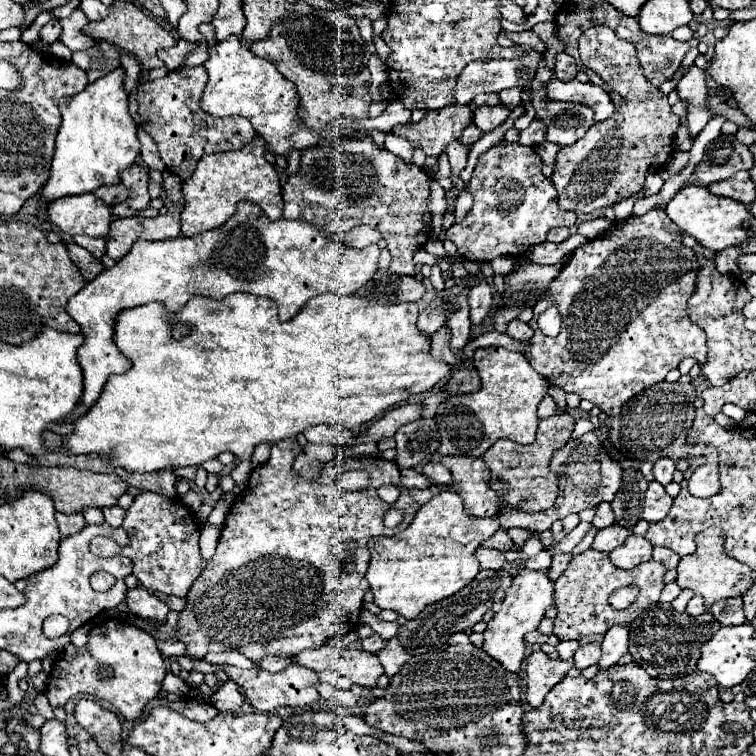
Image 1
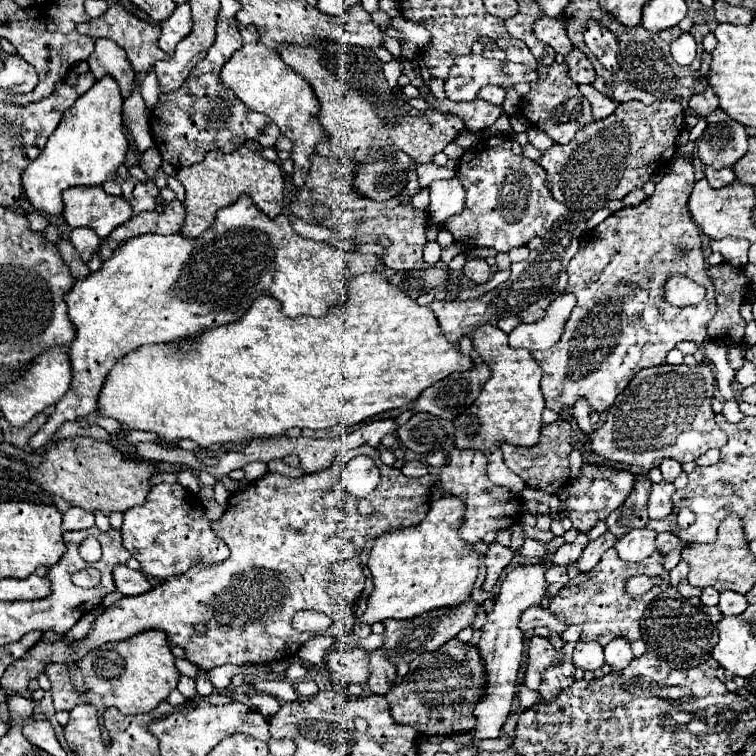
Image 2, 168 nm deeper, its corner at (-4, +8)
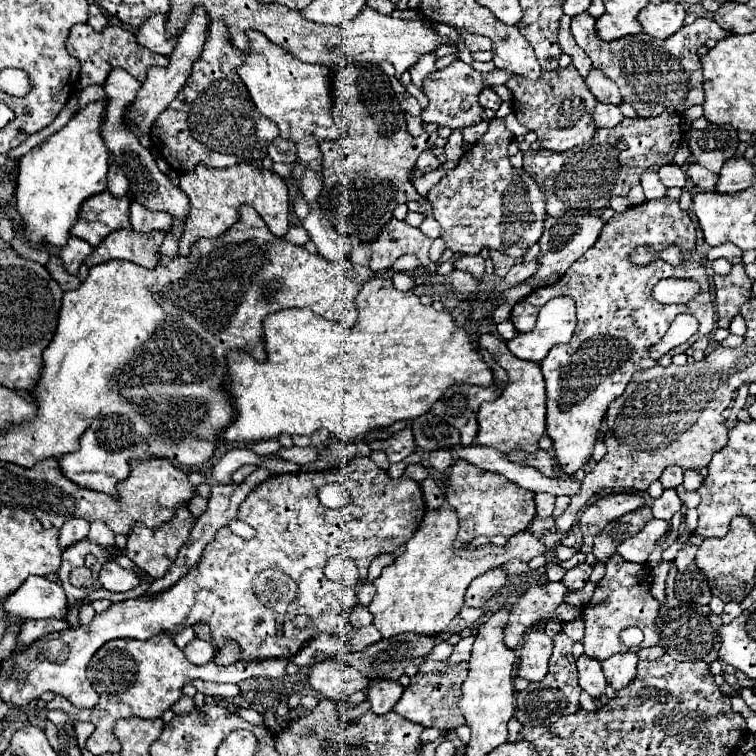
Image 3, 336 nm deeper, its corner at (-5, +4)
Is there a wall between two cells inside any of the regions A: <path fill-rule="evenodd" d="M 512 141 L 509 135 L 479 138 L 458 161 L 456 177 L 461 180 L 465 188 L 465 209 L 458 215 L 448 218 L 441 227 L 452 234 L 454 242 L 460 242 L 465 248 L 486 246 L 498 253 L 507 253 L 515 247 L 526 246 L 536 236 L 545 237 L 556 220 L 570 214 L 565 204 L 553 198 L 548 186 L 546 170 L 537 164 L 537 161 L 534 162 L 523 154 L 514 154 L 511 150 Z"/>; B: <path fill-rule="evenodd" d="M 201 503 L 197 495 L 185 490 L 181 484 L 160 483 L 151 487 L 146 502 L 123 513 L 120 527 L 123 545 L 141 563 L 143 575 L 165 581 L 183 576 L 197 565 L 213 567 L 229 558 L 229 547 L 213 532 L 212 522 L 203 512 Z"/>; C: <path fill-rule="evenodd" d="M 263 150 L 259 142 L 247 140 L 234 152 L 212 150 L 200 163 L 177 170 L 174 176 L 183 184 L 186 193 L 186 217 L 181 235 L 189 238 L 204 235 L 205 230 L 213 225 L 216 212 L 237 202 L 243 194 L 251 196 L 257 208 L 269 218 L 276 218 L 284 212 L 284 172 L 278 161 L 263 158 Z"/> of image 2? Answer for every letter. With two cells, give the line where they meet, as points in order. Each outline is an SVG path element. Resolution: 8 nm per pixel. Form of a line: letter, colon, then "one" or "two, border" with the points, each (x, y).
A: one
B: one
C: one

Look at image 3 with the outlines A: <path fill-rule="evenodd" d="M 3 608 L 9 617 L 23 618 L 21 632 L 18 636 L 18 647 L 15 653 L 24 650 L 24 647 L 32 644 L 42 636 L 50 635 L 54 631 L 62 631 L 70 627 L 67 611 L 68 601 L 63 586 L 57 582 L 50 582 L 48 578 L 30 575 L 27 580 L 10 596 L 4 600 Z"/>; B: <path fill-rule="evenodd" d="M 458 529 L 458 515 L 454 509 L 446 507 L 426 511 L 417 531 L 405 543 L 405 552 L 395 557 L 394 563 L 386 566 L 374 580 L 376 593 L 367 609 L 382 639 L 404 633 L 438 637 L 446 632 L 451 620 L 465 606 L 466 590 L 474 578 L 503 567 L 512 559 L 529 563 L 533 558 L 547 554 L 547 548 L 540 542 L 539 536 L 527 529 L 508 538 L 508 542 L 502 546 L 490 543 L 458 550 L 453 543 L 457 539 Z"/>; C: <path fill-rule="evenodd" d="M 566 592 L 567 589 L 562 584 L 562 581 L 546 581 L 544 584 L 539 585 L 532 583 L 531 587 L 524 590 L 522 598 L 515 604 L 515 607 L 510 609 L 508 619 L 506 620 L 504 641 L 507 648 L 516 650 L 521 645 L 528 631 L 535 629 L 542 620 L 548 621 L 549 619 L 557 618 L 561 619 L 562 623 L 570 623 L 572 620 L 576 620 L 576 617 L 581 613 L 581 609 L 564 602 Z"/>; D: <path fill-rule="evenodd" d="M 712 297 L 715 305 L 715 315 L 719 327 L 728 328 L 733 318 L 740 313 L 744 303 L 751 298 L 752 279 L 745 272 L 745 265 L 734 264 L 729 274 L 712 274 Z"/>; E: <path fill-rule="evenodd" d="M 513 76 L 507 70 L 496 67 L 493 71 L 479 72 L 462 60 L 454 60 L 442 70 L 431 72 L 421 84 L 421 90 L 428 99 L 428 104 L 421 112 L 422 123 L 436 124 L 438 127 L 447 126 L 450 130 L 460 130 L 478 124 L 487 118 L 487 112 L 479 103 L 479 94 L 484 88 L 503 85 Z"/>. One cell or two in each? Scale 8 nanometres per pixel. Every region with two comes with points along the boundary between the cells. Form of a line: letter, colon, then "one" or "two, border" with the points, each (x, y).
A: two, border (65, 618), (45, 617), (24, 621)
B: one
C: one
D: one
E: one

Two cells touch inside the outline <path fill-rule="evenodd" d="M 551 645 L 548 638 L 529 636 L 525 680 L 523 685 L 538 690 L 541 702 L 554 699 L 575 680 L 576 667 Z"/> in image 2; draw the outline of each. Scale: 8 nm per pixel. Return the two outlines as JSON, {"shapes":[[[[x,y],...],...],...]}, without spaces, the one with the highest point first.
{"shapes":[[[[532,635],[529,636],[526,661],[525,680],[523,685],[531,690],[538,690],[541,686],[541,675],[546,668],[553,664],[566,661],[564,654],[551,645],[548,638]]],[[[571,660],[561,661],[546,668],[541,675],[541,686],[538,689],[541,702],[554,699],[556,694],[564,691],[575,680],[576,667]]]]}

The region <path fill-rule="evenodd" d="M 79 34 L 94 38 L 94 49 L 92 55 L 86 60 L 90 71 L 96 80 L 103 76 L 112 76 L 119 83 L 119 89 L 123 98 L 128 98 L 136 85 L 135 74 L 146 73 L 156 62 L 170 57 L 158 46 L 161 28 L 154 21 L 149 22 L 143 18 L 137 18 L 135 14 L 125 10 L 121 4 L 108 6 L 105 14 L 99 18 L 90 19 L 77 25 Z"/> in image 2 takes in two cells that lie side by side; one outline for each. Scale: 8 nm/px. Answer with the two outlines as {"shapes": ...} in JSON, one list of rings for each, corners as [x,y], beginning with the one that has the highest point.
{"shapes":[[[[121,4],[108,6],[103,16],[80,23],[77,25],[77,31],[79,34],[90,36],[90,38],[109,38],[114,43],[119,44],[120,48],[124,48],[129,63],[131,63],[133,71],[136,73],[146,73],[156,62],[170,57],[158,46],[161,35],[160,25],[154,23],[154,21],[149,22],[143,18],[137,18],[135,14],[125,10]]],[[[96,38],[92,55],[86,61],[96,80],[101,80],[106,75],[112,76],[119,83],[123,98],[128,98],[133,85],[137,83],[136,72],[133,71],[124,48],[109,38]]]]}

